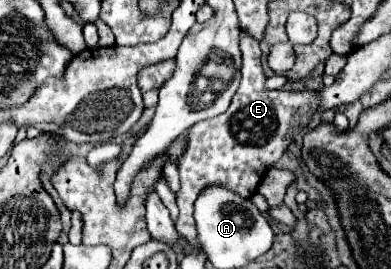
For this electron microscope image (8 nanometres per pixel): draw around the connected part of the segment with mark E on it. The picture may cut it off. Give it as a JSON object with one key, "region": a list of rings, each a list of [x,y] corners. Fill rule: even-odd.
{"region":[[[240,29],[240,51],[242,79],[230,107],[218,117],[198,121],[198,125],[192,125],[184,133],[186,149],[180,157],[182,189],[178,191],[180,217],[176,229],[196,247],[198,239],[192,219],[192,205],[198,193],[210,183],[222,183],[242,197],[252,197],[268,167],[272,167],[286,153],[294,137],[308,127],[312,115],[318,111],[318,89],[266,89],[266,75],[262,73],[260,63],[260,41],[256,37],[250,37],[246,29]]]}

